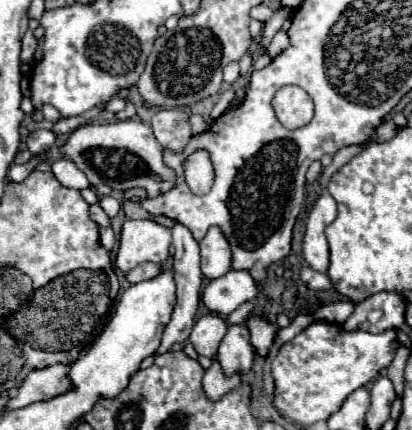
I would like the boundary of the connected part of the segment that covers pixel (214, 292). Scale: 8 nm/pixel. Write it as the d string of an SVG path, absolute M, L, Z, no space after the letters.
M231 269L219 279L213 279L203 291L203 303L211 313L227 317L245 301L261 301L265 295L257 287L257 281L245 269Z

